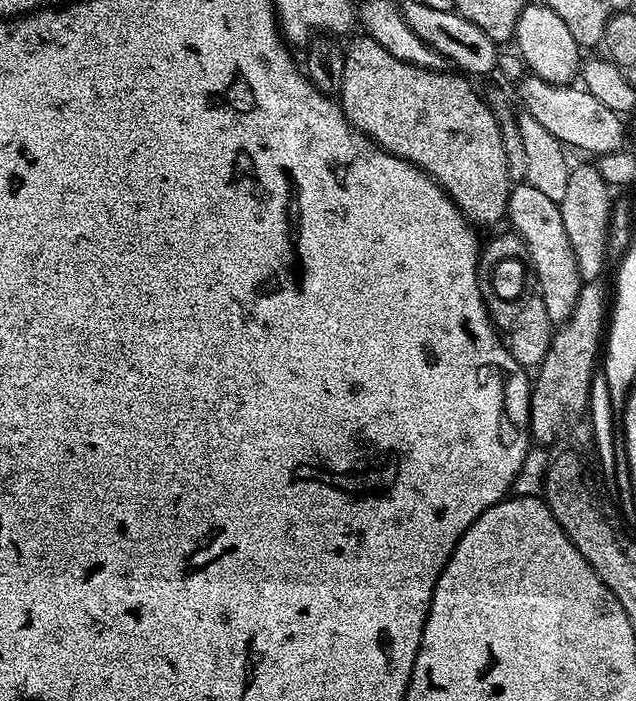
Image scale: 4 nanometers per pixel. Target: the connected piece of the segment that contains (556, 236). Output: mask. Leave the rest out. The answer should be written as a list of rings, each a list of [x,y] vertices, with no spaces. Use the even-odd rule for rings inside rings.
[[[521,182],[517,183],[509,191],[506,216],[509,221],[512,219],[511,227],[520,236],[522,242],[525,243],[528,251],[527,259],[530,261],[531,271],[533,273],[536,271],[536,284],[540,287],[538,295],[542,302],[545,303],[546,313],[549,314],[553,325],[563,324],[574,310],[574,302],[578,302],[582,281],[578,274],[578,262],[574,262],[574,250],[570,250],[570,238],[566,238],[566,226],[562,226],[559,203],[546,198],[545,194],[542,194],[541,191],[536,190],[534,186],[527,182]]]

